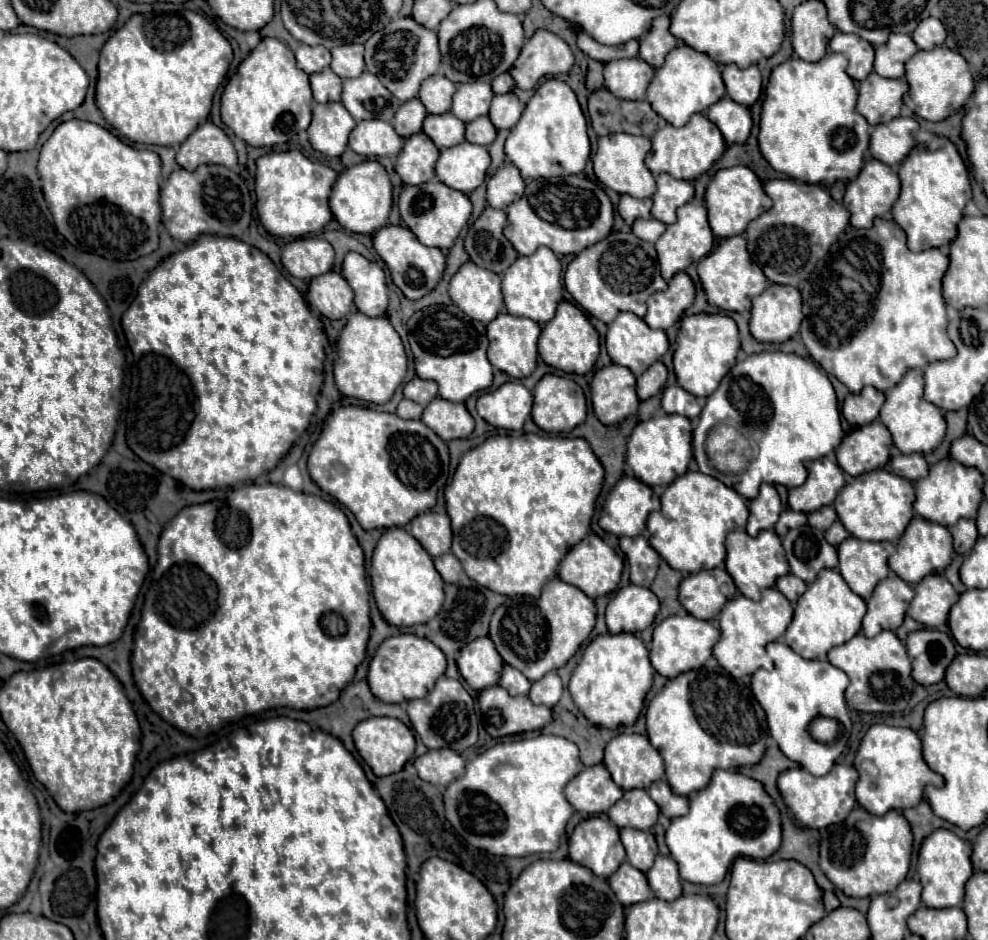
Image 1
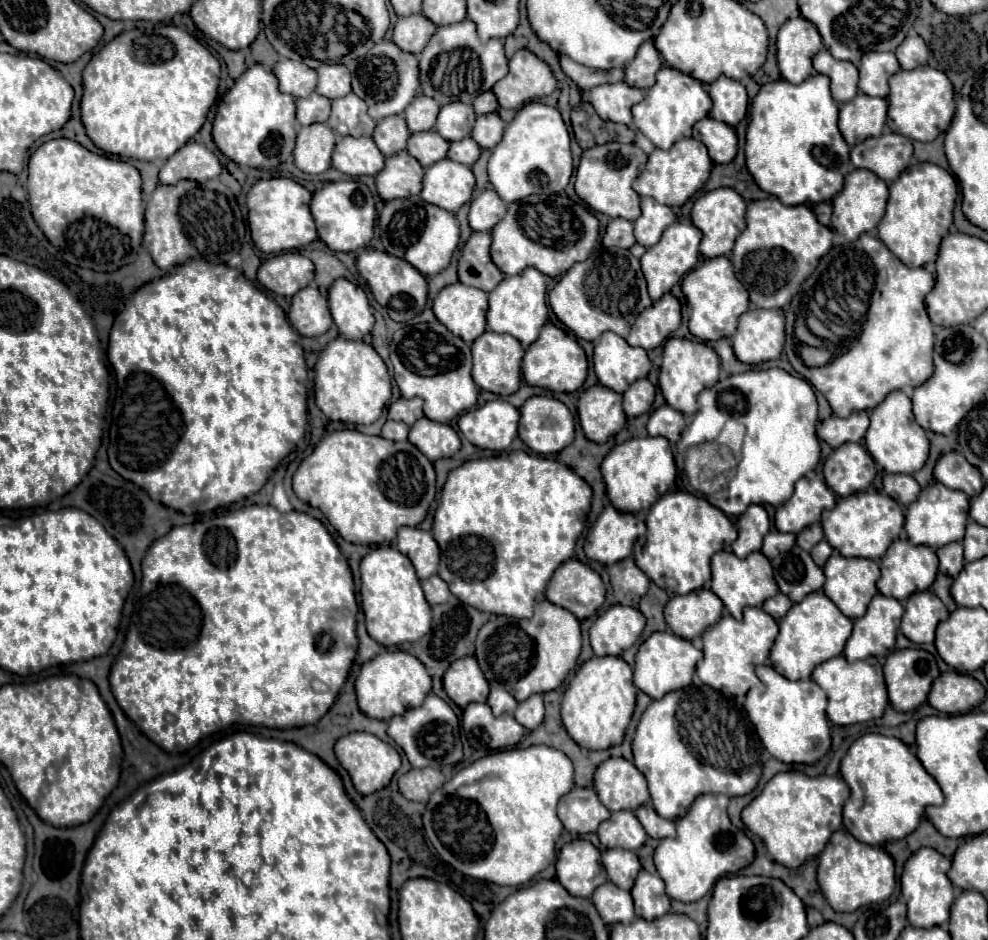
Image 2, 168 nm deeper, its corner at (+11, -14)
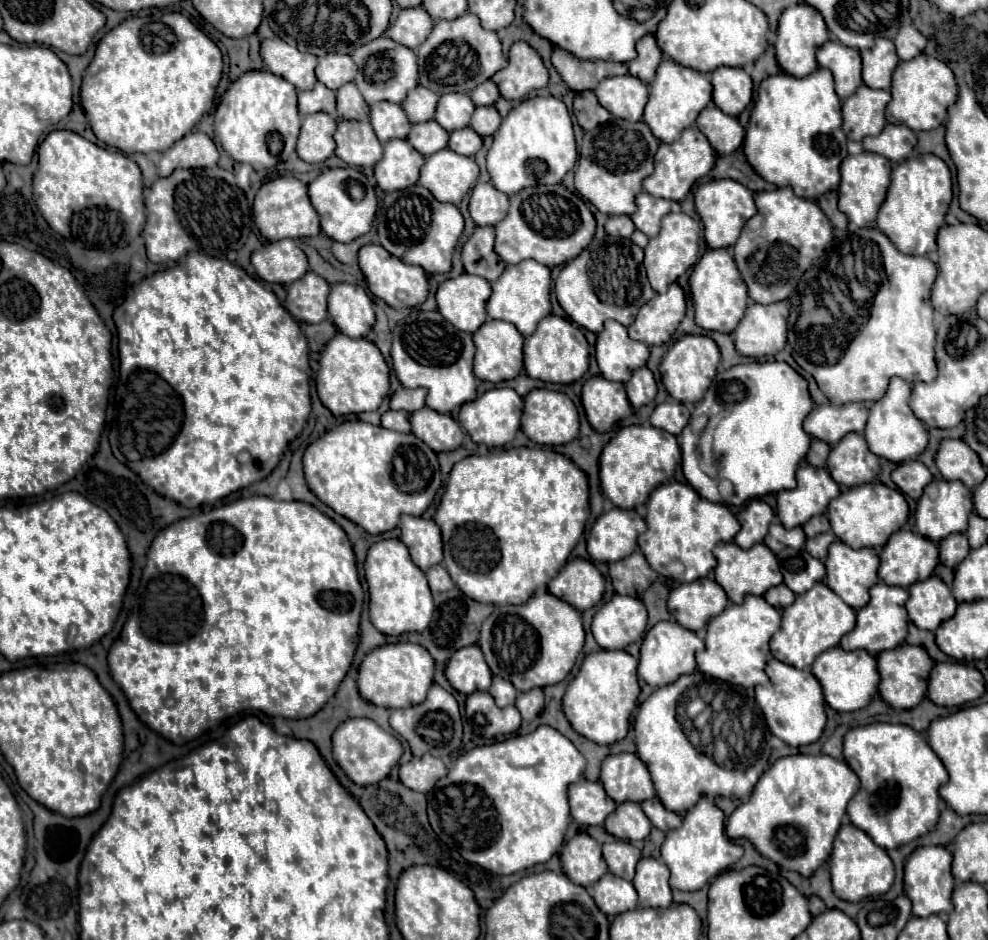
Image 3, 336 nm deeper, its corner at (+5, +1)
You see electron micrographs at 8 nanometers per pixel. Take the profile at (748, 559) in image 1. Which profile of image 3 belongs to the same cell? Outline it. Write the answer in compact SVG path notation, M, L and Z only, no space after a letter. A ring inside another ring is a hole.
M721 543L721 545L717 545L717 549L713 549L713 555L717 557L715 581L725 589L727 597L733 603L741 603L747 593L763 595L767 589L783 583L777 559L775 559L773 551L763 543L757 543L751 549L741 549L735 543Z

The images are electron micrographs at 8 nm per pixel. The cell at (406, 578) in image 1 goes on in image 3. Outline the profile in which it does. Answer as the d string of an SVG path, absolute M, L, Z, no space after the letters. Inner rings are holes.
M385 539L373 543L365 559L365 581L369 585L369 617L383 635L403 635L411 631L425 631L433 617L433 597L425 573L417 569L399 539Z

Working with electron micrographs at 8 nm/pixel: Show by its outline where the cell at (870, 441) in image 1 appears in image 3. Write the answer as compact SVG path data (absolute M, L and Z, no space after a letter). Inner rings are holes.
M849 433L831 449L827 469L839 485L865 485L879 475L879 457L869 451L863 435Z

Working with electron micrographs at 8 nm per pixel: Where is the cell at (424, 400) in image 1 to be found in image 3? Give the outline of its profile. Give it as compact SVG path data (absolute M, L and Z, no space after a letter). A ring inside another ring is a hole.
M401 387L391 395L391 409L401 409L407 413L413 413L417 409L425 407L425 389L407 389Z

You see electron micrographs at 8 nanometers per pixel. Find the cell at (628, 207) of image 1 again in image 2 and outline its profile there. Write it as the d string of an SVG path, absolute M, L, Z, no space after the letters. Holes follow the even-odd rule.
M613 218L605 230L603 236L603 246L607 248L631 248L635 244L633 236L633 222L623 220L623 218Z

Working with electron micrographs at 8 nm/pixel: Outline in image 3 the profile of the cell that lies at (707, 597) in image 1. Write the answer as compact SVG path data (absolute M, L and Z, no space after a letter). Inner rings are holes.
M711 579L681 583L669 593L667 601L669 613L681 627L689 631L705 629L709 619L721 613L727 605L727 593Z

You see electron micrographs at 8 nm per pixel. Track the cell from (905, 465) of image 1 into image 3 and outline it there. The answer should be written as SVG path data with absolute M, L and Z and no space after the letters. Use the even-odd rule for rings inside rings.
M905 461L901 465L897 465L897 469L891 473L893 483L901 489L901 493L905 493L911 499L919 499L925 485L929 485L929 481L933 479L933 475L929 473L929 469L921 463L921 461Z

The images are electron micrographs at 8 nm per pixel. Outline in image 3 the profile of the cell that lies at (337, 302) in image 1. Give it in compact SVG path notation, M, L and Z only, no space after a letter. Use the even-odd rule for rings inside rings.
M313 271L293 281L287 289L287 311L305 323L321 323L327 319L327 295L329 283Z

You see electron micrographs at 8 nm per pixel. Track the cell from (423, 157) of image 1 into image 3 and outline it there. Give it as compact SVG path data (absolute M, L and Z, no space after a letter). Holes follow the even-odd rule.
M393 139L385 143L383 159L375 165L375 179L383 191L405 189L415 185L419 179L419 169L423 167L423 157L417 153L409 141Z

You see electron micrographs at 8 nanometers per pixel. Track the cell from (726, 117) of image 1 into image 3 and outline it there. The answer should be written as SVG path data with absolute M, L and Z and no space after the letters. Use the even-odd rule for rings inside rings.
M715 105L705 107L697 117L697 127L719 155L733 153L745 137L745 129L731 115L721 113Z

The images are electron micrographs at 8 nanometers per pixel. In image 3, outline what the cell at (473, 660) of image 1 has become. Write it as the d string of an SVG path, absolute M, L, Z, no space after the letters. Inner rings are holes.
M477 645L459 649L457 653L453 653L445 675L451 687L465 695L473 691L487 691L491 685L491 677L493 677Z

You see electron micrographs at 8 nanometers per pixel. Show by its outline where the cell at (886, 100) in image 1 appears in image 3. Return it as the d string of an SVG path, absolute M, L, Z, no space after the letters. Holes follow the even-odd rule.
M861 85L851 97L843 101L843 133L847 139L863 141L863 137L877 135L885 127L885 107L891 101L889 91Z

